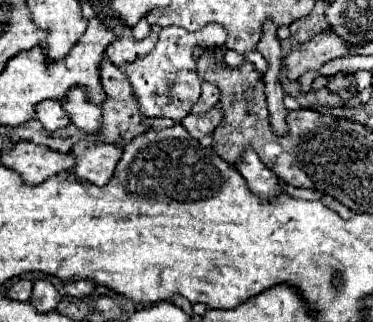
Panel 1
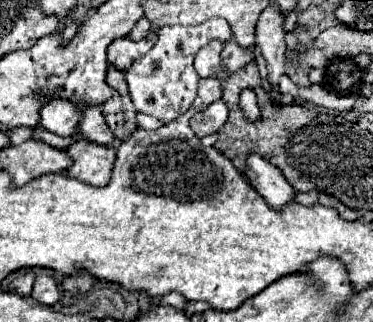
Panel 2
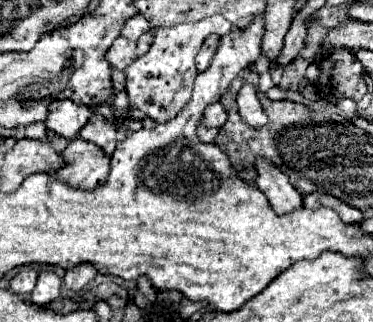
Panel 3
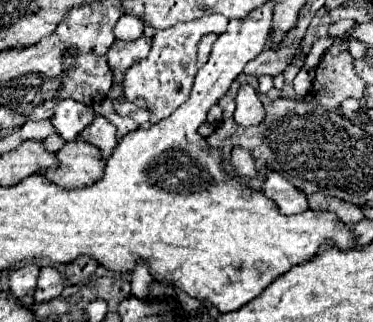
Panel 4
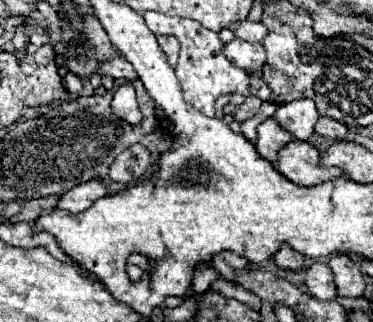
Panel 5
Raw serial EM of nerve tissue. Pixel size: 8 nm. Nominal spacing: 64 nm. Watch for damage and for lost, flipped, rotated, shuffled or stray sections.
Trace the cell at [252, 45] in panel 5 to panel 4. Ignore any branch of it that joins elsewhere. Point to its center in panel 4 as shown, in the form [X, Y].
[122, 55]

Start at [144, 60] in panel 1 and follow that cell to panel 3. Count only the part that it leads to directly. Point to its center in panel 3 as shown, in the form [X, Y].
[161, 83]

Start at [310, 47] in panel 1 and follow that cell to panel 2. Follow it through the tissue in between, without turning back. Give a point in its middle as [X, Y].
[343, 41]

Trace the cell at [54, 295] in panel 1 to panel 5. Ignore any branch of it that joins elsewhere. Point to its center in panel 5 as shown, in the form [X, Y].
[318, 278]

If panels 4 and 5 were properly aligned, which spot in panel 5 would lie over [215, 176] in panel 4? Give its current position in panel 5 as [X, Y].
[157, 176]

